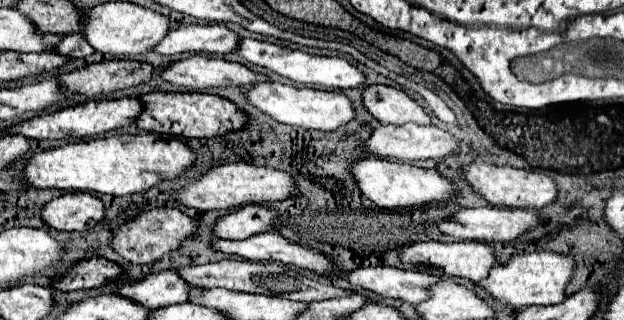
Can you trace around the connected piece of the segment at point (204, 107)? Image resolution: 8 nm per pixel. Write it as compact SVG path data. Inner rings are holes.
M146 93L140 95L142 113L136 117L136 127L154 133L182 135L182 137L220 137L238 131L246 125L246 115L228 99L206 93Z

